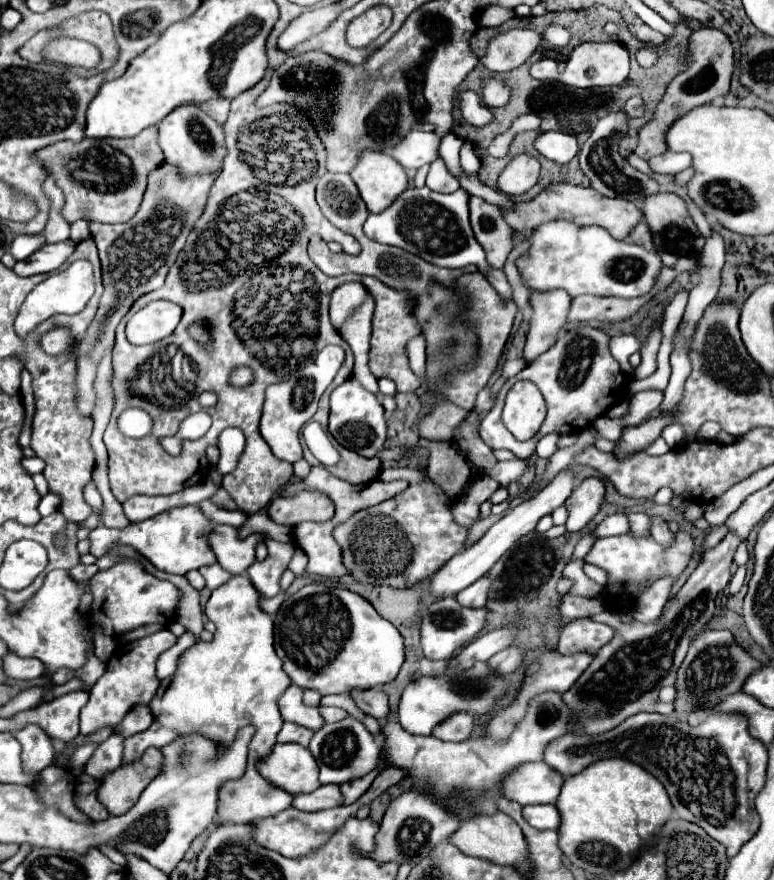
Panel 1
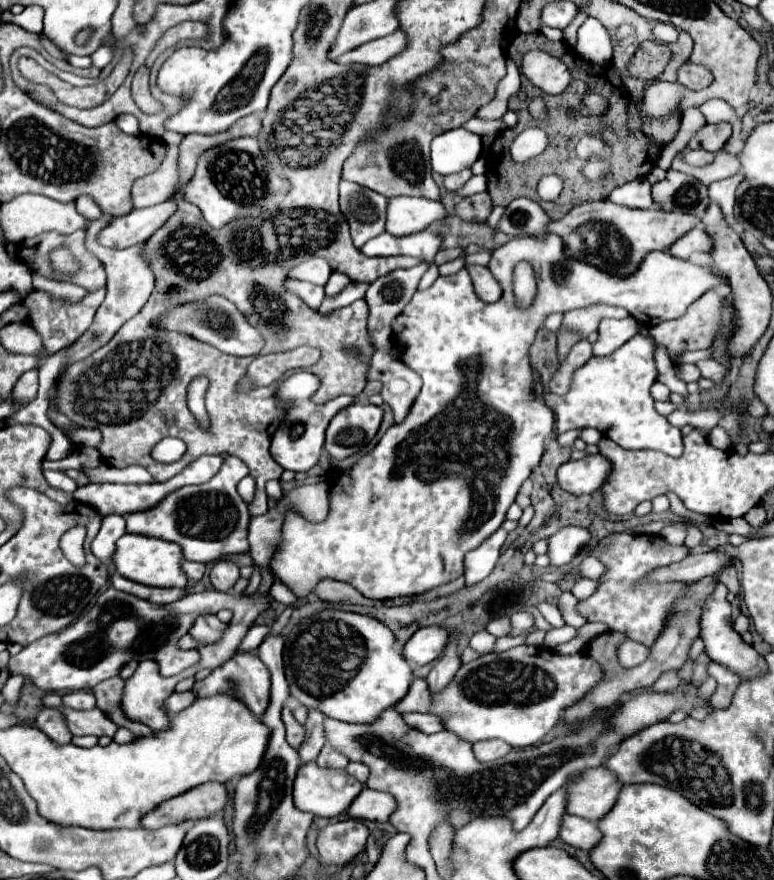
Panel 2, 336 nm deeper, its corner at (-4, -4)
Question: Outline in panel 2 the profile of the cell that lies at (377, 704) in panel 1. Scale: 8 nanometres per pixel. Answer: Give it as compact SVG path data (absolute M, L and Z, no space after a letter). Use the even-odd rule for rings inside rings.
M405 714L403 718L411 728L417 728L425 734L437 734L437 732L445 730L443 720L435 714Z

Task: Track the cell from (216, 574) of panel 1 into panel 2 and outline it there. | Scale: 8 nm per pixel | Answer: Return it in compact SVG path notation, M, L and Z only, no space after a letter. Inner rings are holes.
M181 560L181 570L185 572L185 576L187 576L189 582L197 582L197 580L203 578L203 574L205 574L207 568L205 568L205 564L199 564L199 562Z

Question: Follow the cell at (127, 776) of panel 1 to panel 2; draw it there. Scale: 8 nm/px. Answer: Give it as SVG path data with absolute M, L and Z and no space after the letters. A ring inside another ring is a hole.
M221 782L201 784L173 800L159 804L153 812L149 812L141 824L149 830L163 828L165 824L181 824L187 820L201 820L215 812L221 812L229 800L229 790Z

